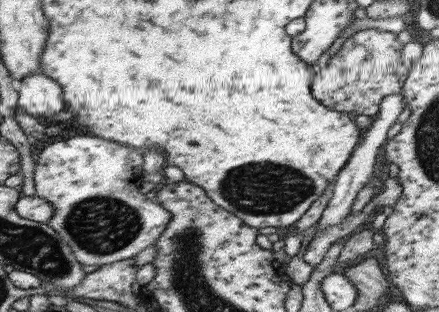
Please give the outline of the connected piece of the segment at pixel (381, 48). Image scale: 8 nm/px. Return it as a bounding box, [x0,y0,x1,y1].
[312,28,410,118]

